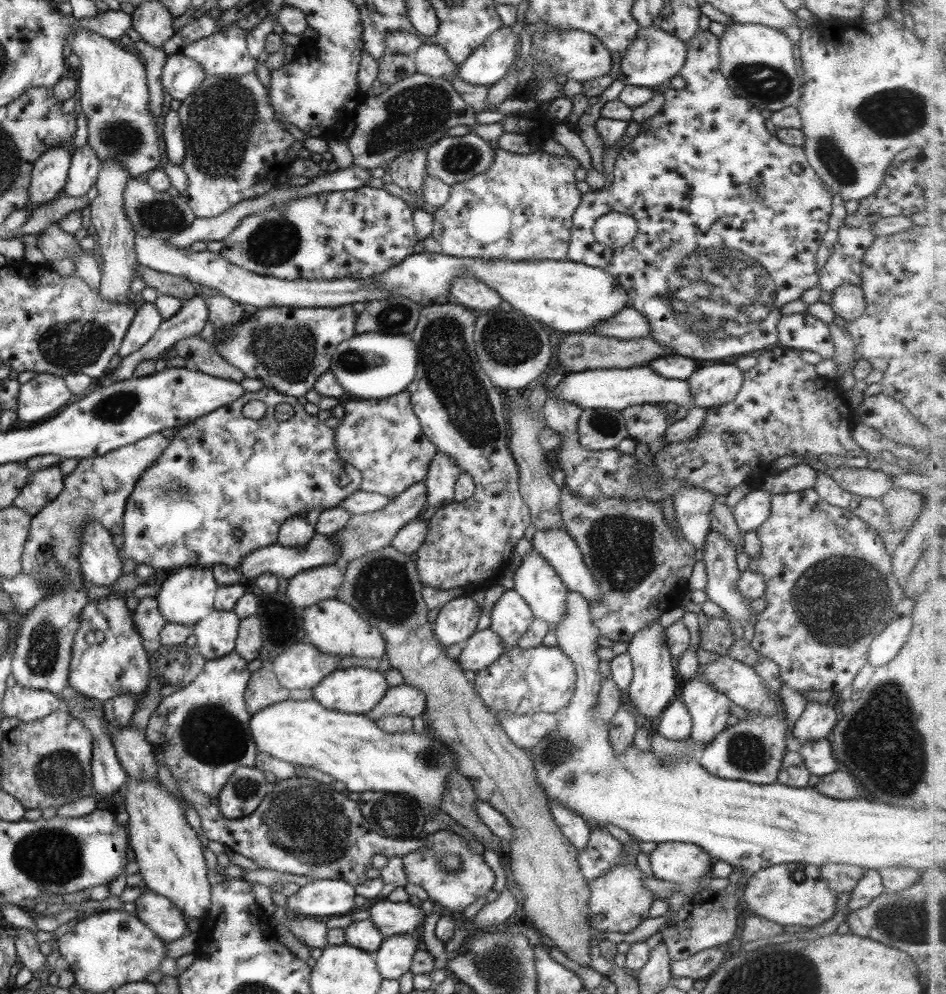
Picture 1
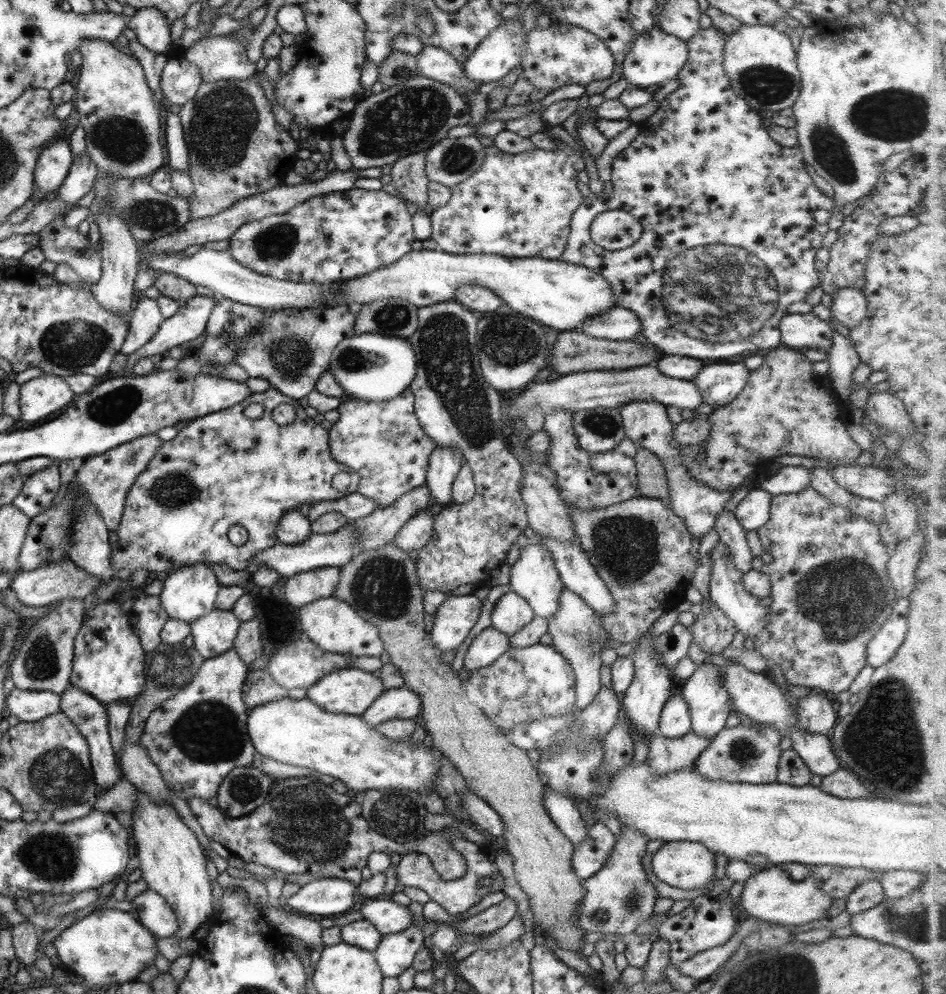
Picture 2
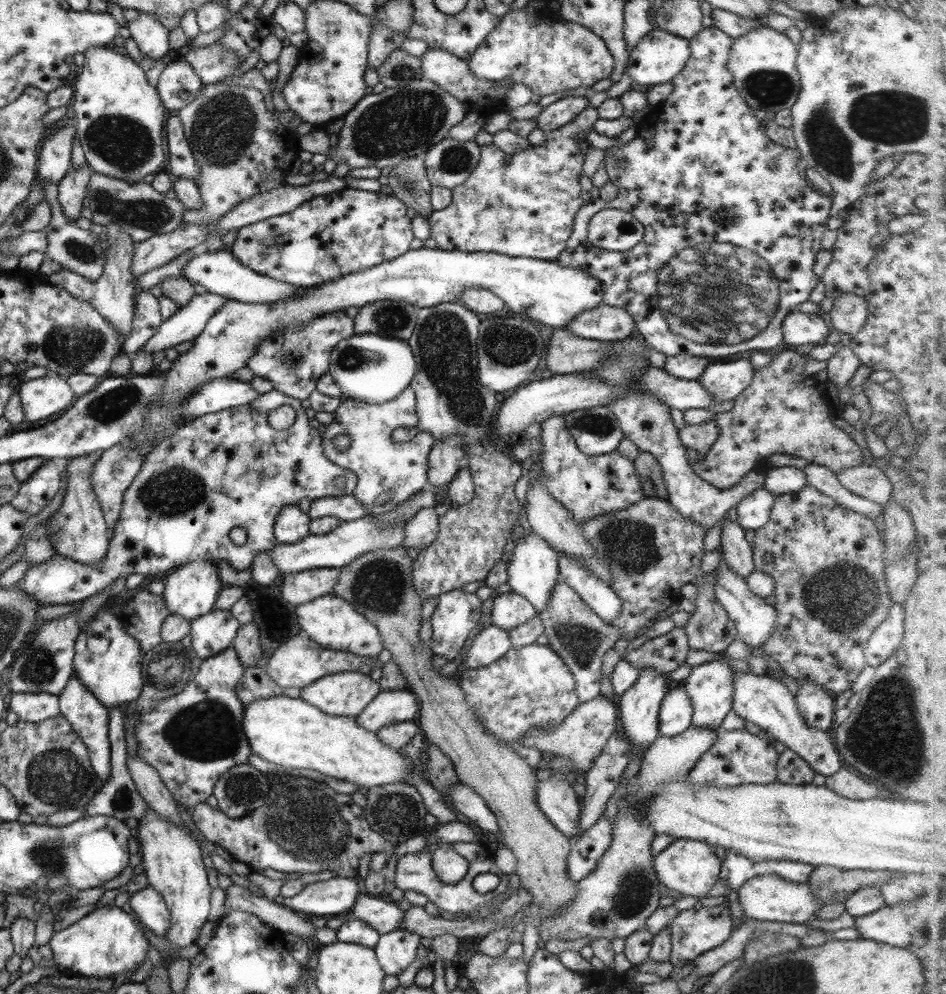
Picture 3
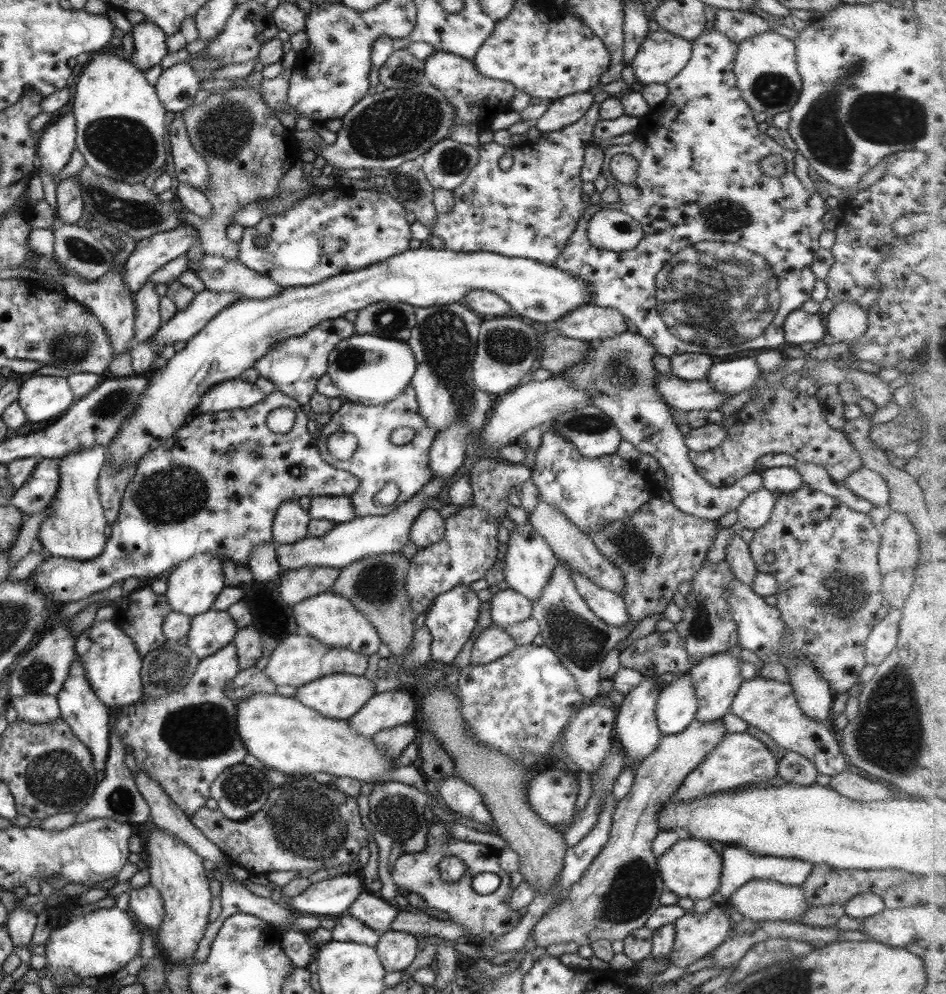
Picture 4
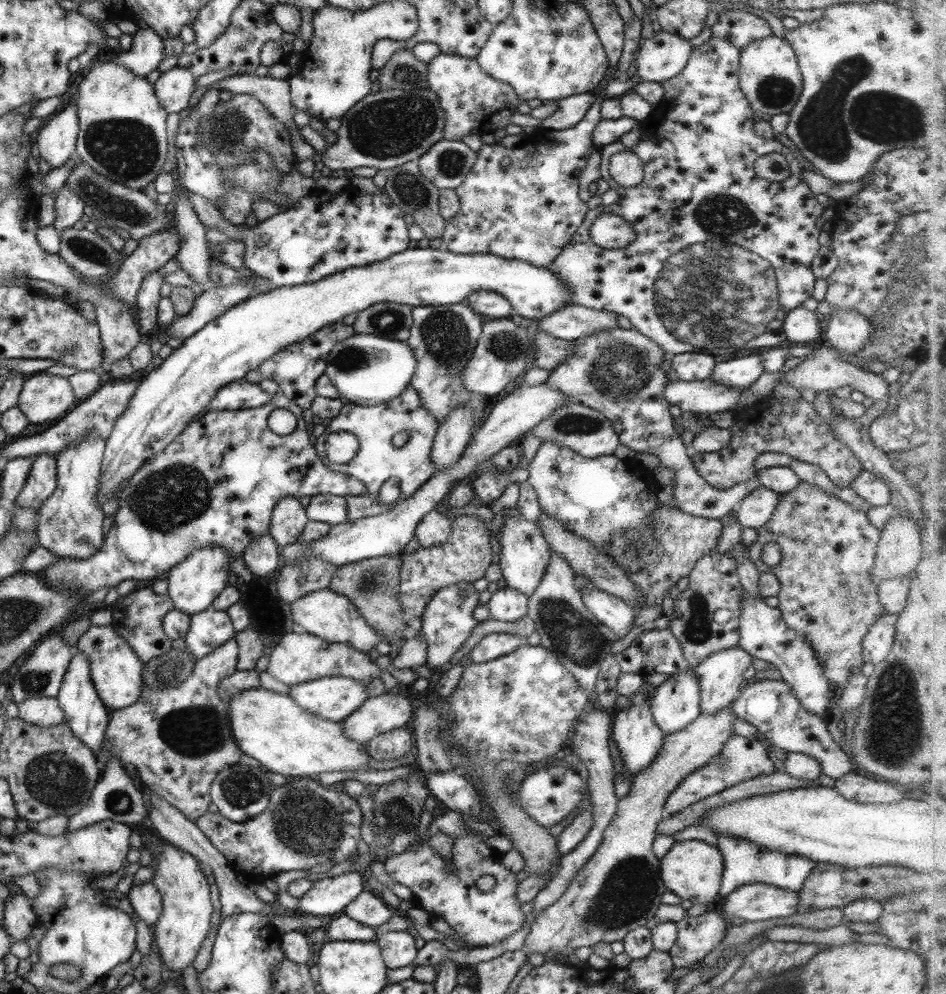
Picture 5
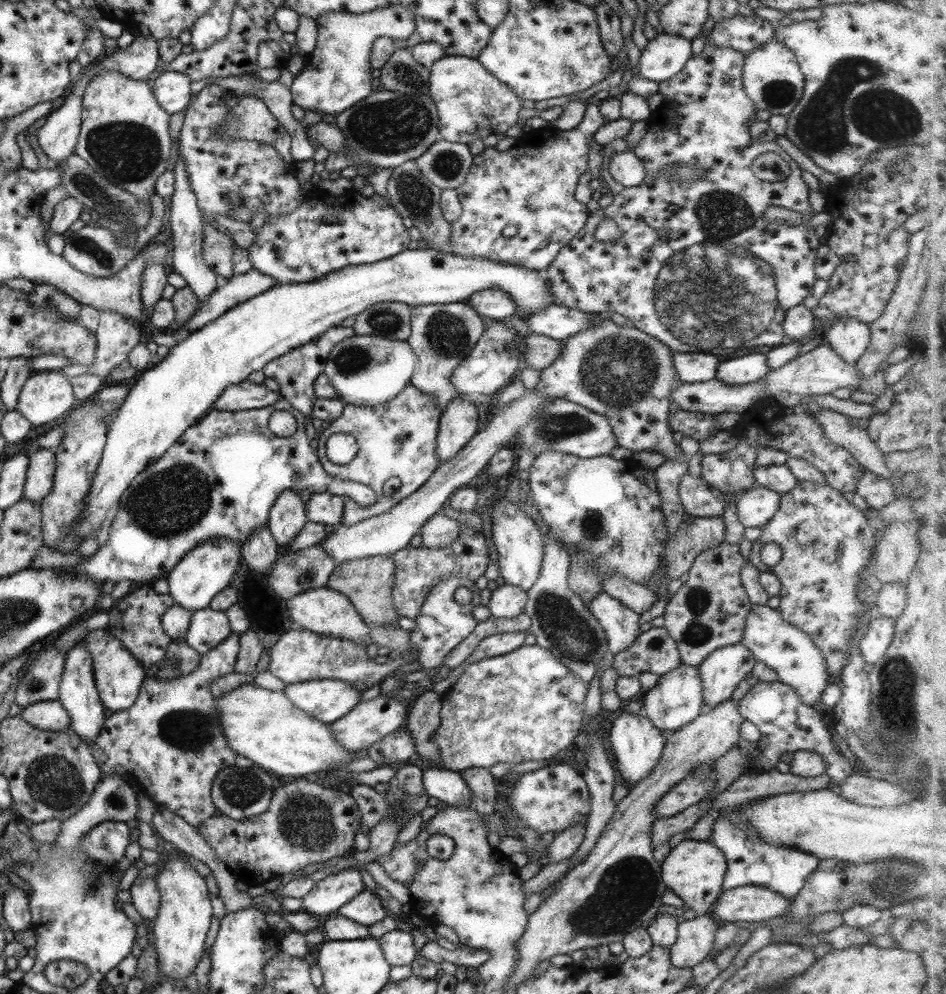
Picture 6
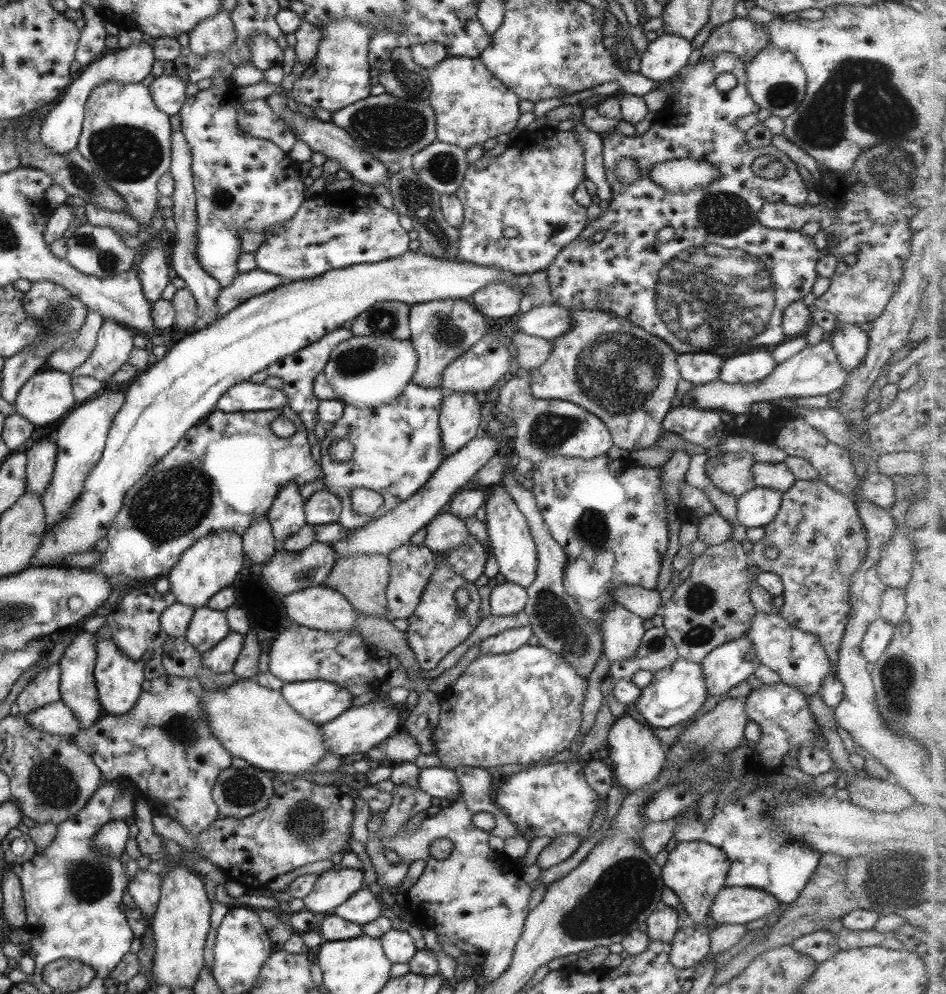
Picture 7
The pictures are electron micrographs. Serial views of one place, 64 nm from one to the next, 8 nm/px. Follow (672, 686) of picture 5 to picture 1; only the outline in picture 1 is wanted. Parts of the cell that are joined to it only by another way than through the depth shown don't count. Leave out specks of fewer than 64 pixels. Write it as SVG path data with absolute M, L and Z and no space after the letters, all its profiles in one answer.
M675 699L662 710L653 732L668 740L683 741L690 737L690 728L691 719L687 708Z

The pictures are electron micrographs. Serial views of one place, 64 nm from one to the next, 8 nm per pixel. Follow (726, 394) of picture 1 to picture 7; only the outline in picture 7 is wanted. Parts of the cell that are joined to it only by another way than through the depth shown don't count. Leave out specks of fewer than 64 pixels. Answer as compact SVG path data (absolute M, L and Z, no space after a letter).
M770 350L745 352L741 356L725 358L717 379L726 383L755 382L769 375L775 366Z

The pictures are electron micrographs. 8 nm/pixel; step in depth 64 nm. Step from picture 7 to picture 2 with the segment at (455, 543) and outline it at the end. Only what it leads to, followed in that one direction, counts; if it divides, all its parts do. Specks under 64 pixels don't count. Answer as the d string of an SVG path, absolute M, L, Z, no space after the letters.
M429 509L421 510L416 516L407 520L402 528L399 528L392 543L403 552L418 551L423 548L432 536L432 518Z

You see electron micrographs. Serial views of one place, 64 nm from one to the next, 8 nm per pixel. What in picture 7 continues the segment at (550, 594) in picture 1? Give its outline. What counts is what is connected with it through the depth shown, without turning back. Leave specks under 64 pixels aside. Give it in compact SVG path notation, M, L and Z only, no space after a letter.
M493 485L489 489L489 497L485 505L486 518L483 522L487 527L487 537L491 546L491 554L498 564L498 572L504 576L505 581L517 584L520 588L527 589L536 575L537 555L535 543L527 527L525 518L517 509L511 496L503 487Z

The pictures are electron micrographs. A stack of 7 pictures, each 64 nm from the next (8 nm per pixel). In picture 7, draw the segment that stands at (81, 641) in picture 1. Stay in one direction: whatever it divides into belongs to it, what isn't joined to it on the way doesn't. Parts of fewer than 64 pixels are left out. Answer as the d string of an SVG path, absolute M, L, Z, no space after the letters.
M96 637L96 640L93 676L101 713L123 715L133 708L141 692L141 683L144 681L143 661L127 658L115 648L115 643L111 640L99 639L99 637Z

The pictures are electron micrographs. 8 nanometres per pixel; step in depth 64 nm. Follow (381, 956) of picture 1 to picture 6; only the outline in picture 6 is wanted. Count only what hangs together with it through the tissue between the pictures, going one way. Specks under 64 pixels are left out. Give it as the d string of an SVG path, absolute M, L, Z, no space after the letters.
M399 929L383 934L377 942L389 967L411 965L418 956L412 944L412 936Z

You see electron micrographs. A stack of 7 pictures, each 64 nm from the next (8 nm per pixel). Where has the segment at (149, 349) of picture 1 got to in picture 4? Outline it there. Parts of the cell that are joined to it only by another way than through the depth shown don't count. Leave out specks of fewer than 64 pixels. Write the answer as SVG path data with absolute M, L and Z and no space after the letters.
M203 289L194 294L191 303L185 309L176 311L167 322L162 323L147 343L156 351L174 342L185 343L191 336L195 336L212 316L239 298L241 296L235 292L213 292Z

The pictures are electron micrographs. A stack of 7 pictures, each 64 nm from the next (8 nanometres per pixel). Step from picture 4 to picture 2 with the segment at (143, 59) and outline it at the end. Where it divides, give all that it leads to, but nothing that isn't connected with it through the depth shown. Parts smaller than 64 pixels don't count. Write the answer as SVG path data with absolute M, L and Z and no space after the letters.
M141 8L125 20L126 28L135 33L136 42L139 42L147 51L167 54L172 42L169 32L170 25L159 10Z

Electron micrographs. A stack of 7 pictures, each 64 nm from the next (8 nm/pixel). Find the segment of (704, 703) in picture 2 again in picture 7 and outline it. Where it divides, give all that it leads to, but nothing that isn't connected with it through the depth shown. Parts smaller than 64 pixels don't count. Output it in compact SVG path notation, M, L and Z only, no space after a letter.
M741 634L735 640L719 644L707 652L700 662L705 676L705 690L708 696L723 696L743 680L751 680L759 665L755 650L747 634Z

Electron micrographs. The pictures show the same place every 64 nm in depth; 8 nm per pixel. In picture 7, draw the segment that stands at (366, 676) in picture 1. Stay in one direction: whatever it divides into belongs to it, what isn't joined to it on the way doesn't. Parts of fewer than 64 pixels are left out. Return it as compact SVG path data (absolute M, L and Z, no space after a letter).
M326 680L283 683L279 692L298 715L318 726L333 720L351 706L351 693Z

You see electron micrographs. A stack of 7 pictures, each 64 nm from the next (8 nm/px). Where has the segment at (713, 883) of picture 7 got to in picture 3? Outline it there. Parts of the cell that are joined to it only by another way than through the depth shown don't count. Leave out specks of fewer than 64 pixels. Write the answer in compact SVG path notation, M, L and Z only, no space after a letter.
M675 839L653 857L653 870L657 880L670 890L677 890L681 896L705 897L706 892L719 880L720 861L714 849L698 840Z

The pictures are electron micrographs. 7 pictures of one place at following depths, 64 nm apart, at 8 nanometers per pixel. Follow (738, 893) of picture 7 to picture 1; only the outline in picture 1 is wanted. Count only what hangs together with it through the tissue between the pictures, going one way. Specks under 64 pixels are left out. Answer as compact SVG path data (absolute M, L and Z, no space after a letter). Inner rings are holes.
M783 863L759 869L744 886L743 895L746 909L753 915L783 926L800 926L806 929L819 926L834 914L835 893L827 889L827 883L819 875L819 867L805 863ZM801 870L801 878L795 879L793 872Z

